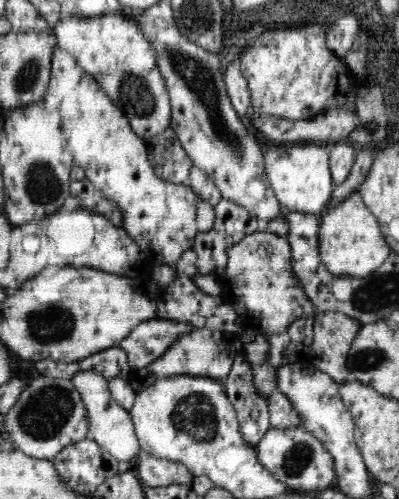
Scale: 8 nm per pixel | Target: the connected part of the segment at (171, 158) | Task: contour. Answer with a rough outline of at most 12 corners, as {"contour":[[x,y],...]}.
{"contour":[[174,129],[144,141],[158,177],[189,182],[194,169]]}

